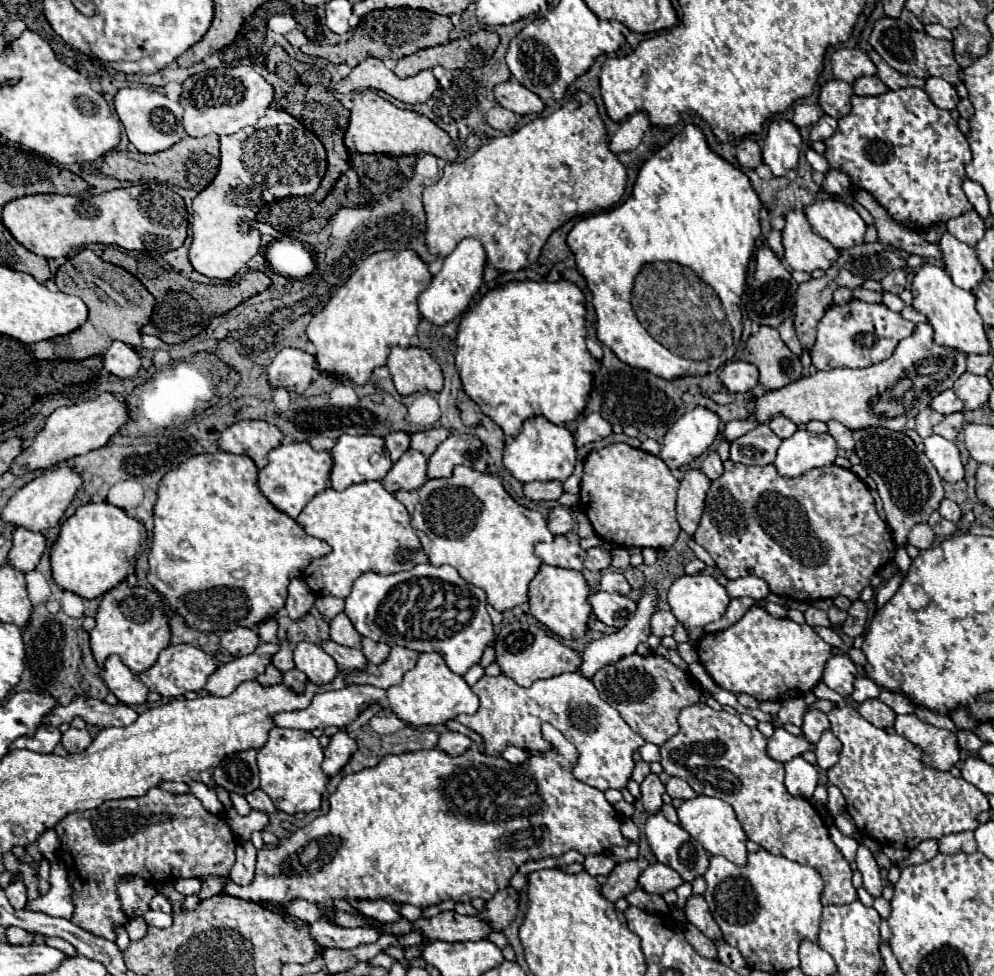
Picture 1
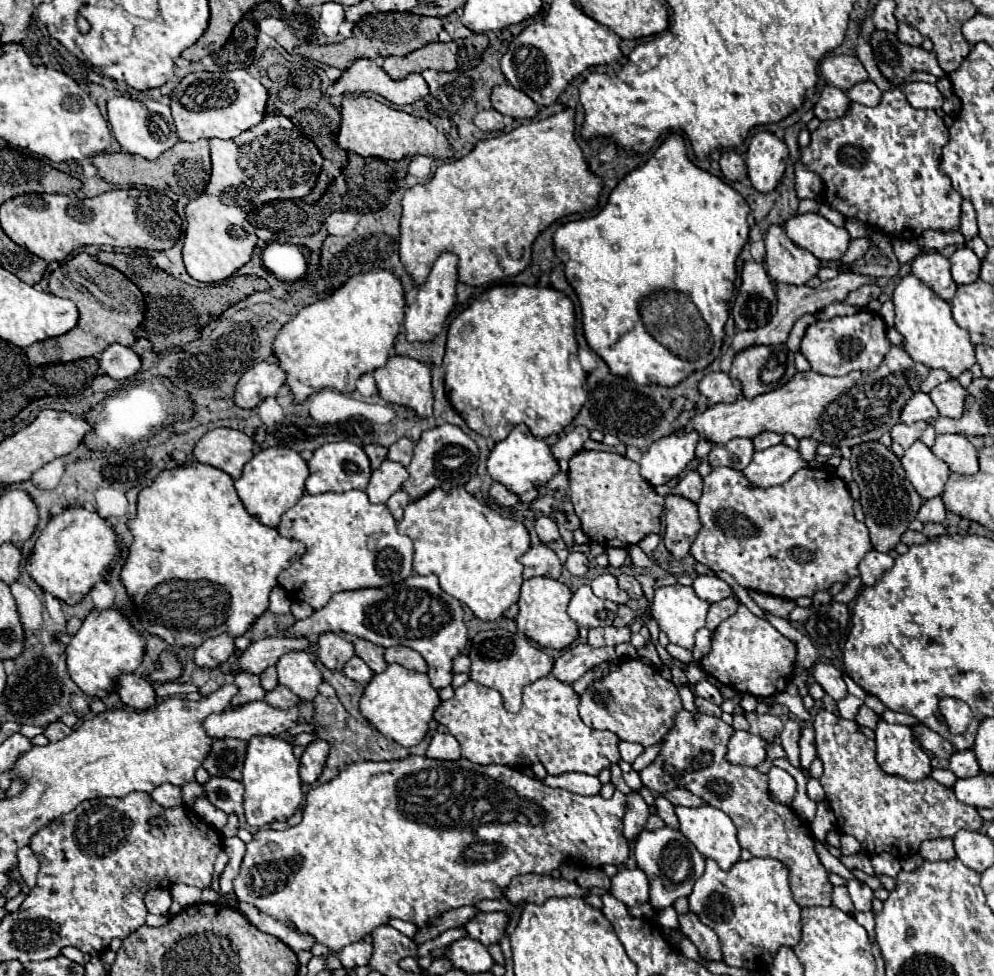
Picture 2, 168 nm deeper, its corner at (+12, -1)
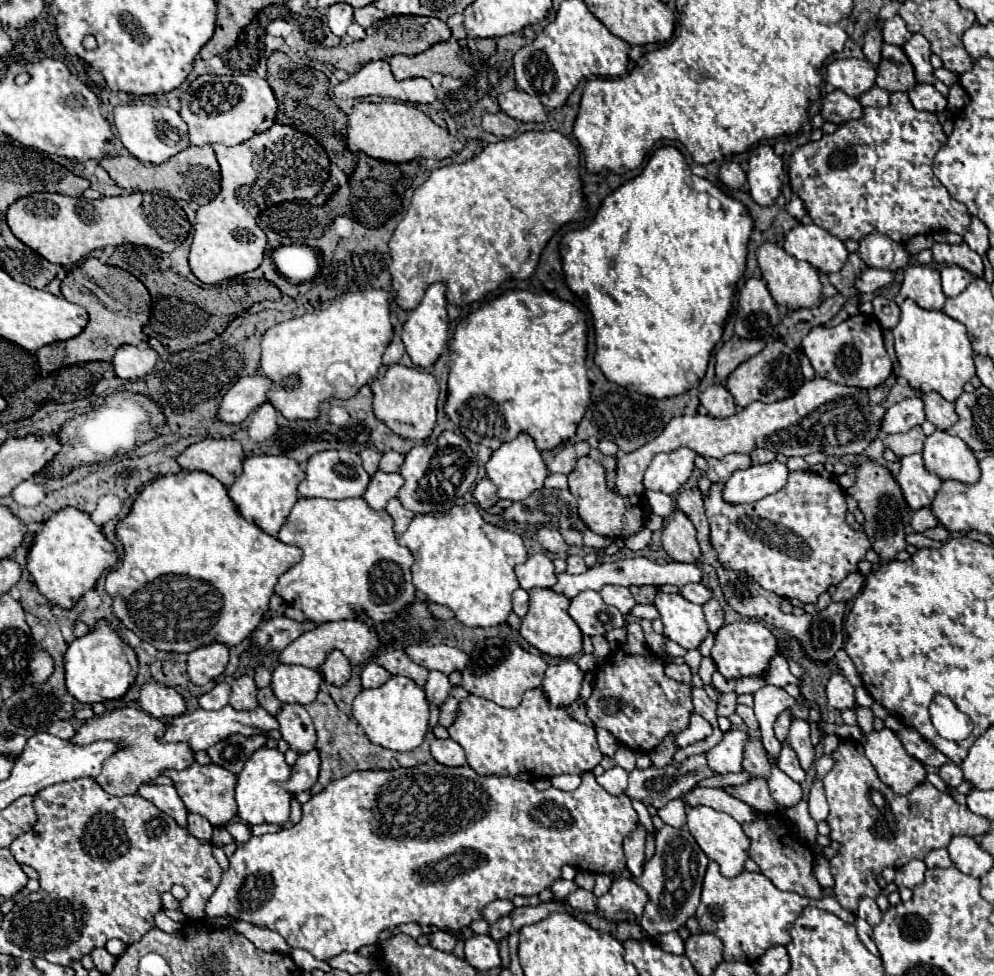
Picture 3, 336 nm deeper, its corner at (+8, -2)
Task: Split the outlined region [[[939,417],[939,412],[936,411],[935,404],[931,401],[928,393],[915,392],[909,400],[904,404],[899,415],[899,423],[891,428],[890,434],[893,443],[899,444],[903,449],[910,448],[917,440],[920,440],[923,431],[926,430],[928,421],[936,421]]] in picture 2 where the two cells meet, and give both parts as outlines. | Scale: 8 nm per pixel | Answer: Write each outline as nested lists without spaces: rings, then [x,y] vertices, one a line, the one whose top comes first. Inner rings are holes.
[[[915,392],[904,404],[899,415],[899,423],[911,425],[920,421],[936,421],[939,412],[928,393]]]
[[[928,421],[915,422],[911,425],[895,424],[890,431],[893,443],[899,444],[903,449],[910,448],[915,441],[922,438],[921,436],[927,425]]]

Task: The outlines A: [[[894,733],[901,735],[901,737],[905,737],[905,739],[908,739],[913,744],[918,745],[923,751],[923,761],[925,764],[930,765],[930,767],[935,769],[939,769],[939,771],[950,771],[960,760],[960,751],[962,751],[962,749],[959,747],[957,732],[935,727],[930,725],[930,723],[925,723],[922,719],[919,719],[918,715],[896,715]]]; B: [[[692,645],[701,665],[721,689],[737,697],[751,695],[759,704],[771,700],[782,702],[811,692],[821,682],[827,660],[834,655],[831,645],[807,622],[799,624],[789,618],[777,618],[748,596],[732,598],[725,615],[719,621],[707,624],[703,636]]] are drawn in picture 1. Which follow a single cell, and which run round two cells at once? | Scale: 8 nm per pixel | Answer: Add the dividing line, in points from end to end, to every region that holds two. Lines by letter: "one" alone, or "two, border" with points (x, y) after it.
A: one
B: two, border (756, 603), (738, 620), (723, 630), (704, 633)

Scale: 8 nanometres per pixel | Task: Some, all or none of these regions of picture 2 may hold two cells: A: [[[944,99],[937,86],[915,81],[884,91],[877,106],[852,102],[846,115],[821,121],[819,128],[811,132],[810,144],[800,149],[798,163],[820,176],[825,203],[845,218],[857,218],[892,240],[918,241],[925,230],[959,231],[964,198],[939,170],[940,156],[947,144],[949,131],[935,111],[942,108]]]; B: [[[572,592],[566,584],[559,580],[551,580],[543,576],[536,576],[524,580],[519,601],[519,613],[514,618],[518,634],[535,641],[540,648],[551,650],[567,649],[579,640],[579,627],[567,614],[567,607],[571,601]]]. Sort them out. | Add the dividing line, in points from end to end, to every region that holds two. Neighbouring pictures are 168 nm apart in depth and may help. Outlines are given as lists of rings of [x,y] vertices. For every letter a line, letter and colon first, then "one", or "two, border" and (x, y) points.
A: two, border (901, 88), (906, 100), (913, 107), (935, 110)
B: one

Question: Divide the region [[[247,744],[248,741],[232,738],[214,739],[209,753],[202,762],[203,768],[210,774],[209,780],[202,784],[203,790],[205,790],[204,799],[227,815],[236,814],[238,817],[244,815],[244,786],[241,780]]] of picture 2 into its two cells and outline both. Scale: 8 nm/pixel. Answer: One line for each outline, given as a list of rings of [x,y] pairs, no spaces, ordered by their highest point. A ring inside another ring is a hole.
[[[232,738],[214,739],[202,762],[203,768],[210,776],[225,776],[241,781],[247,744],[248,741]]]
[[[210,776],[209,780],[202,784],[205,790],[204,799],[213,804],[215,808],[225,814],[244,815],[243,796],[244,786],[241,781],[232,780],[225,776]]]

